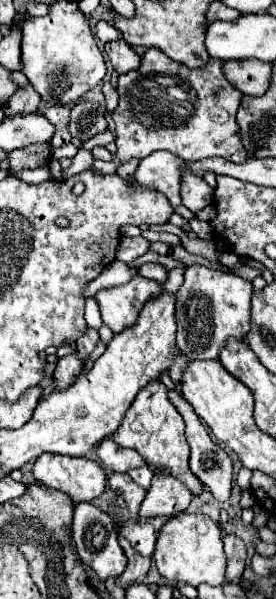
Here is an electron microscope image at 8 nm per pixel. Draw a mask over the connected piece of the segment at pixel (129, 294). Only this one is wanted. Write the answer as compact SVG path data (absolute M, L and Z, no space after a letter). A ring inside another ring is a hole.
M179 266L179 268L169 270L169 280L165 284L157 284L147 278L133 278L127 284L111 286L97 292L95 298L99 302L103 322L115 334L119 334L123 328L135 322L143 302L157 296L161 290L177 292L179 286L183 284L183 274L185 274L185 266Z

